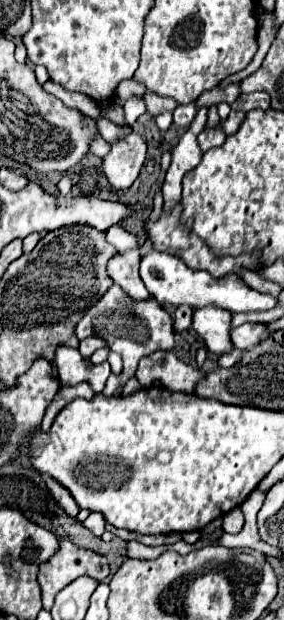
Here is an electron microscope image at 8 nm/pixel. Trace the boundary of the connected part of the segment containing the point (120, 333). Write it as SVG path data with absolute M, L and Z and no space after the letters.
M113 284L103 296L99 302L95 302L87 312L85 316L77 322L75 326L75 336L79 340L83 338L89 338L89 336L95 336L95 338L101 338L107 342L109 350L121 354L123 358L123 372L121 372L121 378L117 376L111 376L111 380L107 380L105 384L105 390L103 390L103 396L113 396L117 386L125 384L129 378L135 376L135 370L137 370L137 364L143 356L147 354L153 354L157 350L173 350L175 346L175 334L173 334L173 318L169 316L169 312L163 310L163 306L155 300L155 298L149 298L149 300L139 300L139 302L133 302L129 300L129 296L117 286Z

